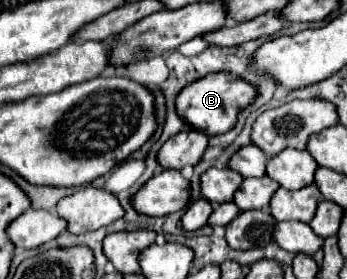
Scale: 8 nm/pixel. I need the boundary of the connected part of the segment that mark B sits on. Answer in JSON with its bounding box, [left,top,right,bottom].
[176,72,258,136]

